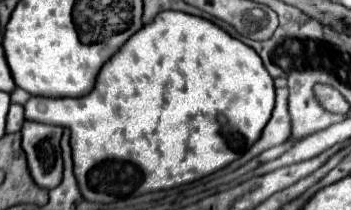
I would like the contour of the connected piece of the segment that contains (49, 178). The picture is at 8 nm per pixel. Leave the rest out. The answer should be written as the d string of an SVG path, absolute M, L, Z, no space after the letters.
M24 122L22 148L28 158L28 168L34 182L42 188L54 188L62 180L62 126L40 122Z

